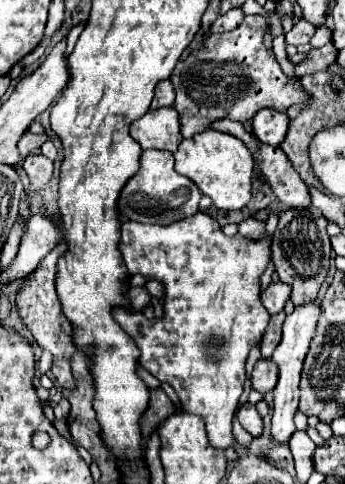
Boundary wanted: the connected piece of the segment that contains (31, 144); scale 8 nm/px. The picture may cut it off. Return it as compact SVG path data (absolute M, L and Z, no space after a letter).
M24 132L22 138L18 140L18 150L20 150L20 156L26 158L28 154L32 154L34 150L40 150L40 146L46 142L48 136L36 136L32 132Z

